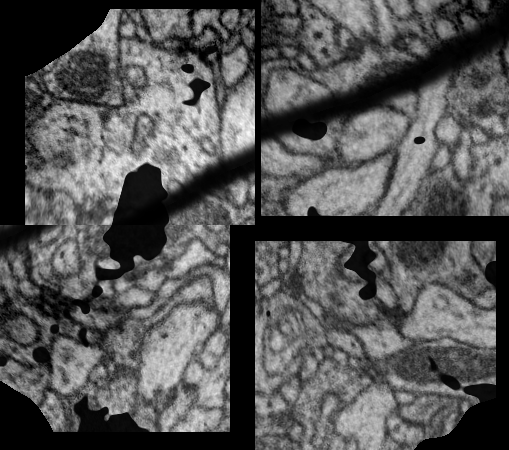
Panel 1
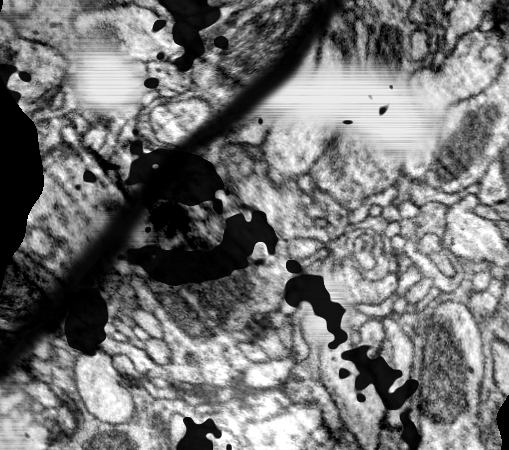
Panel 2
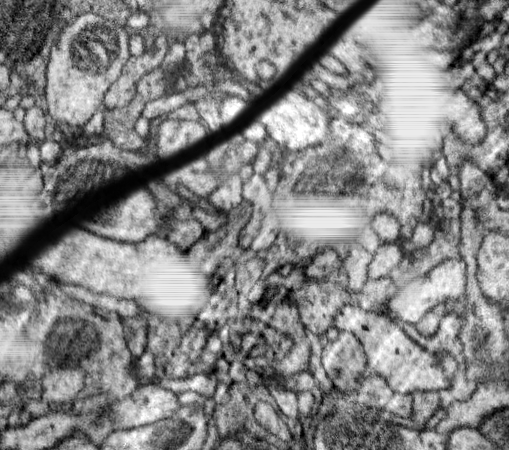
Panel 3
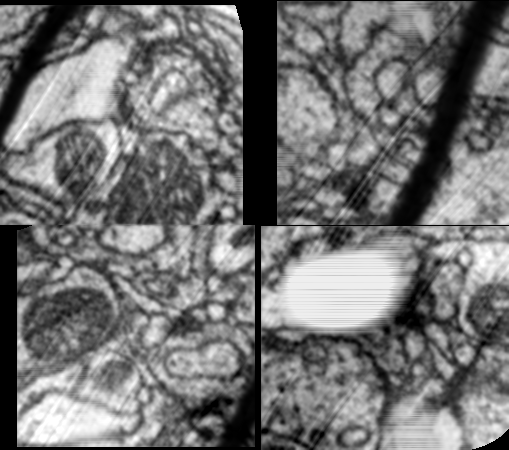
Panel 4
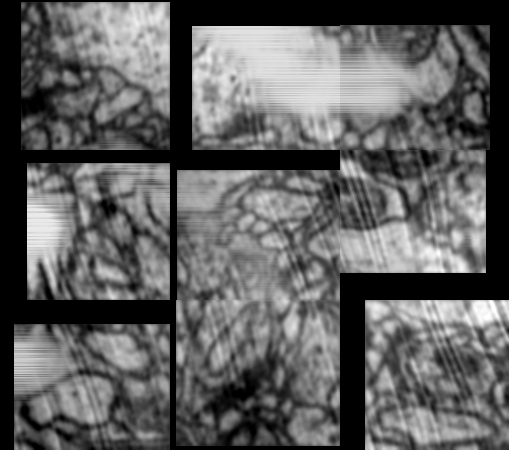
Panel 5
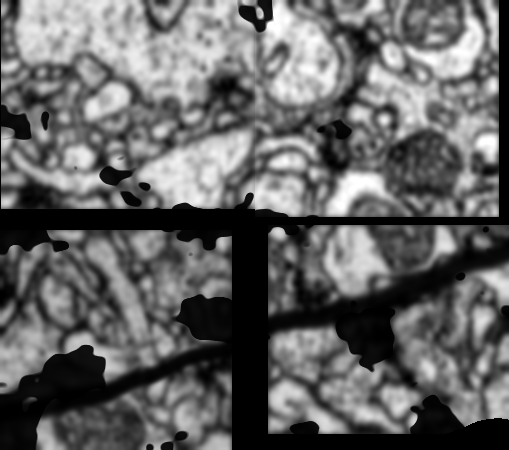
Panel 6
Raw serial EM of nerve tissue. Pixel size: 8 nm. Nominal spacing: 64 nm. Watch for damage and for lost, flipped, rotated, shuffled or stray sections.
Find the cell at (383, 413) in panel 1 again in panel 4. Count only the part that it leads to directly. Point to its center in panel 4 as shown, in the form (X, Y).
(132, 233)

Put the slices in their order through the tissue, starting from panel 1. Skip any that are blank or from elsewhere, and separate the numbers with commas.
1, 2, 3, 4, 5, 6

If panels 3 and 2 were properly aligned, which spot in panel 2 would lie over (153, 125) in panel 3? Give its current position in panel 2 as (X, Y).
(162, 103)

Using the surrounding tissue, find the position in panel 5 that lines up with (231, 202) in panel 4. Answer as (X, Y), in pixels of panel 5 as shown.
(471, 142)

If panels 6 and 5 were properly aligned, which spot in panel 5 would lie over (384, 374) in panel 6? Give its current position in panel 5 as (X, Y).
(411, 406)

